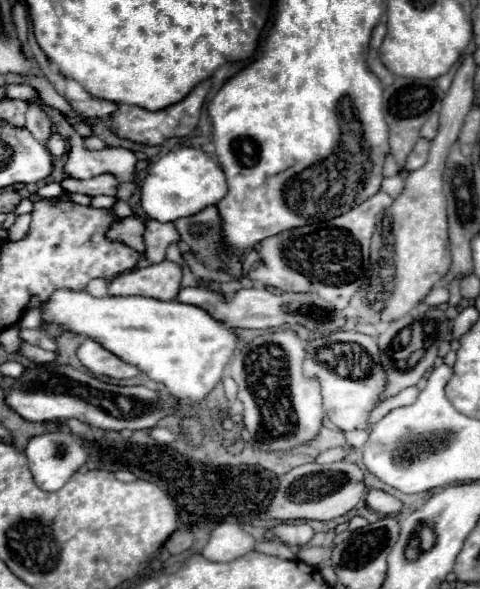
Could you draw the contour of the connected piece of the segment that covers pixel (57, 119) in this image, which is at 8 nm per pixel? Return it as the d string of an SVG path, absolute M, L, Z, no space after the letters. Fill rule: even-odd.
M44 105L44 109L48 109L48 115L50 119L58 125L58 133L60 135L66 135L66 139L70 141L70 149L66 153L66 163L64 163L64 173L66 177L72 177L72 179L90 179L90 177L96 177L96 175L102 175L102 173L112 173L118 177L120 181L120 189L118 189L118 199L122 201L128 201L134 193L134 165L136 165L136 155L130 151L130 149L122 149L122 147L106 147L106 149L100 149L100 151L90 151L90 149L84 149L82 145L82 137L78 133L74 133L72 127L68 127L68 121L66 117L56 111L56 109L50 109Z

